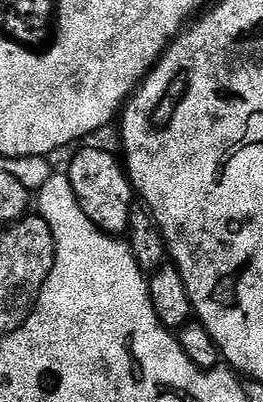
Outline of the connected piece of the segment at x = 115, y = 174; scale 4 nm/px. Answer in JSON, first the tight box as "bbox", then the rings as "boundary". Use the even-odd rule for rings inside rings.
{"bbox":[66,146,134,236],"boundary":[[[81,146],[72,164],[66,168],[70,185],[74,189],[74,197],[78,197],[78,205],[82,205],[82,213],[94,221],[98,229],[107,235],[123,236],[128,230],[130,213],[134,210],[134,192],[132,181],[128,178],[127,170],[119,158],[116,159],[108,151],[100,147]]]}

